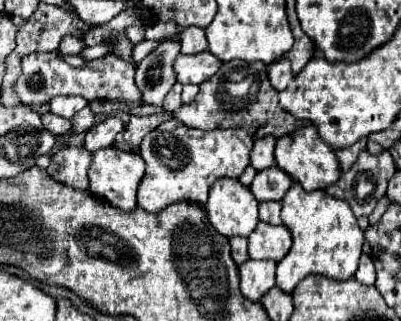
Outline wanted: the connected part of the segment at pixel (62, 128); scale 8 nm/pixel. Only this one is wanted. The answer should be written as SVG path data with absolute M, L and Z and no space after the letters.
M46 113L46 115L42 115L42 125L46 125L46 129L50 129L50 133L54 133L54 135L64 135L70 131L72 121L58 117L54 113Z

